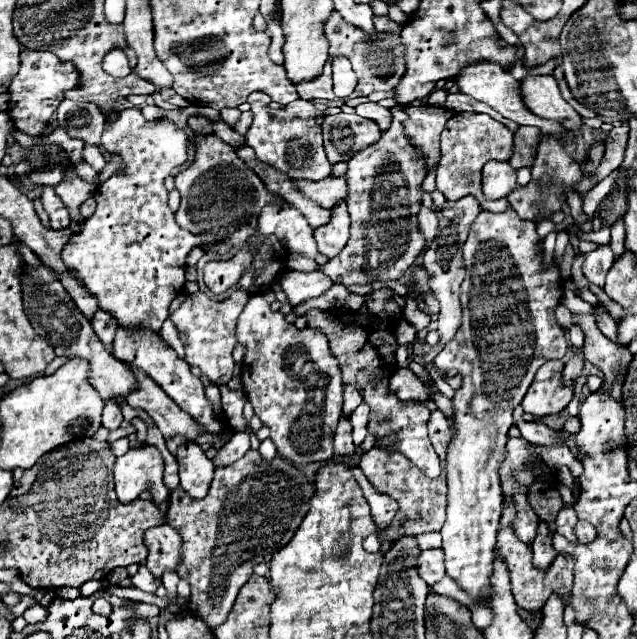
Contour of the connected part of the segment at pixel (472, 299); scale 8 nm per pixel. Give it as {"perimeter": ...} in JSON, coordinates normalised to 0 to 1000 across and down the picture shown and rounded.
{"perimeter":[[[804,326],[785,335],[750,335],[735,363],[735,376],[725,385],[732,419],[732,435],[722,451],[722,473],[728,485],[725,504],[706,538],[700,538],[697,548],[681,560],[681,570],[697,592],[706,592],[713,582],[725,588],[725,607],[716,610],[710,626],[716,648],[710,654],[713,670],[700,726],[703,798],[700,817],[691,829],[694,861],[700,870],[700,898],[750,942],[757,942],[769,923],[776,854],[791,795],[782,736],[794,714],[791,698],[797,689],[797,670],[804,667],[804,642],[819,629],[841,579],[860,563],[885,560],[892,548],[889,520],[870,498],[870,485],[882,469],[882,432],[876,416],[854,416],[848,379],[851,372],[841,366],[841,351],[835,344],[813,341]]]}

